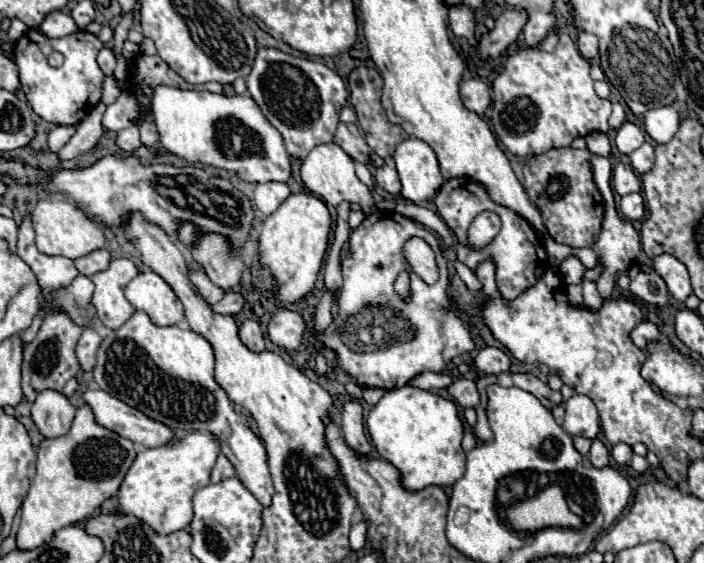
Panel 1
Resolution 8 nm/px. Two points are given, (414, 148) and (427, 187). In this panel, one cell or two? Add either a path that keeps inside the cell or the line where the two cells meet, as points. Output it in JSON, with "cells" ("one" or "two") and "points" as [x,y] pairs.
{"cells":"one","points":[[418,174]]}

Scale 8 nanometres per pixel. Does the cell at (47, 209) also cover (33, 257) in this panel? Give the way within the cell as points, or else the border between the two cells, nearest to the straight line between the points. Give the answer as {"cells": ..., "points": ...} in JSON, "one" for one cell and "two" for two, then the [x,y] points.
{"cells":"two","points":[[32,212],[37,249],[45,255],[63,256],[74,260]]}

